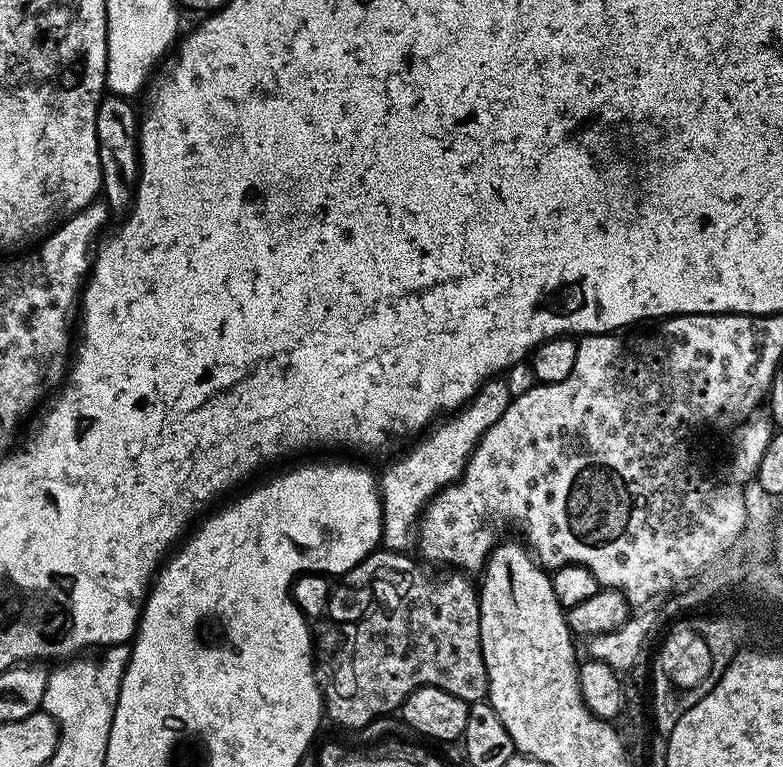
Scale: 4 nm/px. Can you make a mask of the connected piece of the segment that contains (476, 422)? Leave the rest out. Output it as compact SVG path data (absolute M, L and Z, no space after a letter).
M504 378L487 380L464 407L445 415L435 427L425 431L413 443L417 444L405 456L398 457L384 473L379 473L378 487L382 506L380 544L387 551L407 553L408 547L413 547L420 514L428 501L433 500L445 486L454 483L462 475L470 454L476 449L476 443L482 434L486 434L486 430L490 430L490 426L494 426L494 422L498 422L498 418L502 418L502 414L506 414L506 406L513 395L513 389L508 389Z

